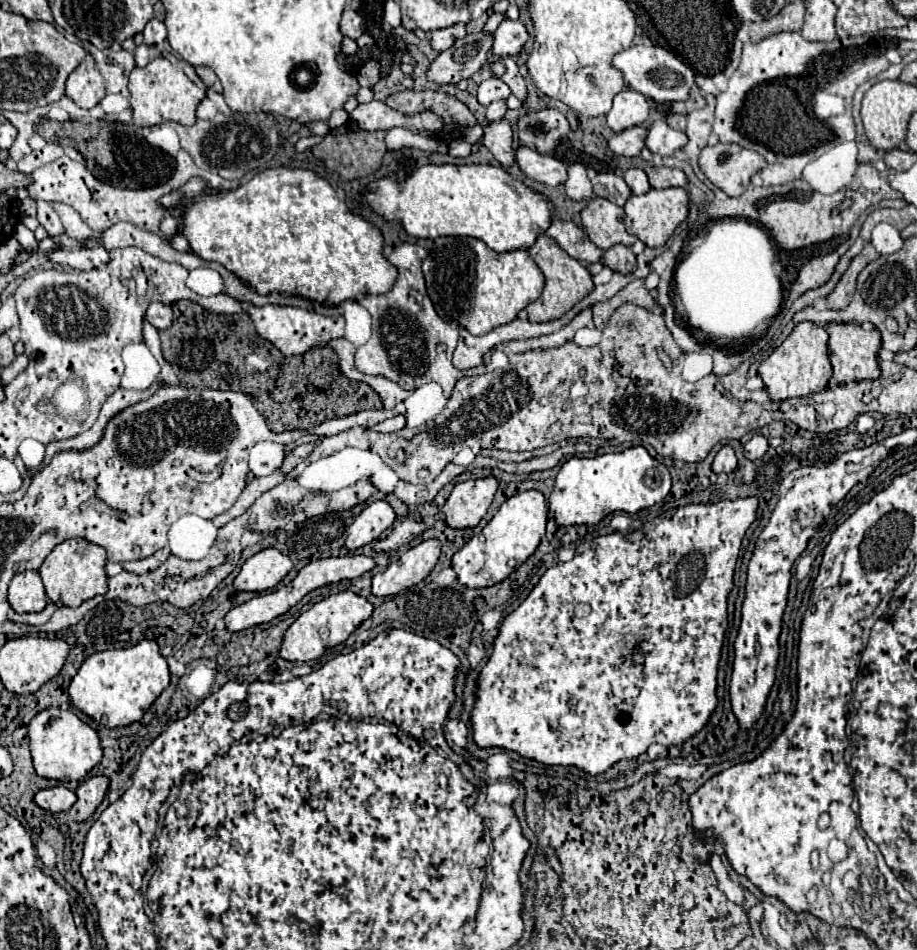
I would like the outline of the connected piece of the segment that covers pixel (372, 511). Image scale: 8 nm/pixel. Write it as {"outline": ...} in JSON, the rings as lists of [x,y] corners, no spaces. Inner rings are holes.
{"outline":[[[384,499],[370,503],[350,525],[346,547],[356,549],[378,539],[378,535],[384,529],[388,529],[394,523],[394,519],[396,519],[396,513],[390,507],[390,503],[386,503]]]}

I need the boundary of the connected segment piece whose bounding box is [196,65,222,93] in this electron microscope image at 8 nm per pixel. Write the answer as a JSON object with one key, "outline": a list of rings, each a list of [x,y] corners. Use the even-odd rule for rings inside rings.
{"outline":[[[196,67],[196,73],[198,73],[198,77],[204,81],[204,85],[206,87],[210,87],[210,89],[214,89],[214,91],[218,91],[218,93],[222,93],[222,85],[220,85],[220,79],[218,79],[218,75],[210,69],[210,67]]]}

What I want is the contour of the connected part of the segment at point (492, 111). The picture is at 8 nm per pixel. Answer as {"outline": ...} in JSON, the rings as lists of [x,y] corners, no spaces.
{"outline":[[[492,101],[488,107],[486,107],[486,119],[488,121],[494,121],[494,119],[502,119],[506,115],[506,101]]]}

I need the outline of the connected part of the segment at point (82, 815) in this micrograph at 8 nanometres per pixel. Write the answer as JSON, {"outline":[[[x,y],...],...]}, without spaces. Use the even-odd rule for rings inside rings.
{"outline":[[[96,775],[96,777],[82,781],[80,787],[76,789],[78,801],[70,809],[72,819],[86,821],[96,811],[96,807],[102,803],[102,799],[108,791],[108,785],[110,785],[110,779],[106,775]]]}

